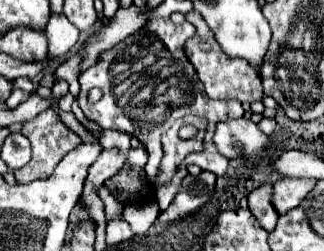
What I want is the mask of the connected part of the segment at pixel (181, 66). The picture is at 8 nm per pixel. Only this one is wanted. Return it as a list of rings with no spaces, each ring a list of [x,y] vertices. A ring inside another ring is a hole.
[[[151,19],[137,33],[117,43],[117,47],[103,51],[97,63],[79,75],[81,93],[77,101],[85,117],[93,119],[103,129],[125,131],[145,145],[149,158],[144,169],[151,184],[156,183],[161,175],[159,167],[163,159],[163,145],[161,145],[163,131],[169,129],[175,119],[185,117],[185,115],[197,115],[197,117],[207,119],[203,151],[187,155],[177,167],[175,177],[169,183],[155,188],[155,199],[161,211],[173,201],[173,195],[177,193],[181,177],[187,175],[189,163],[195,163],[204,171],[213,171],[215,175],[225,175],[229,161],[223,155],[219,155],[219,151],[213,147],[213,127],[219,121],[235,119],[243,115],[243,107],[237,99],[219,101],[219,99],[209,99],[205,95],[201,81],[197,79],[197,73],[191,61],[185,57],[185,49],[183,49],[185,41],[191,39],[193,35],[195,35],[193,25],[187,25],[187,23],[173,25],[169,19]],[[121,59],[145,59],[145,61],[121,61]],[[91,87],[99,87],[103,91],[101,101],[95,105],[87,103],[87,91]]]

